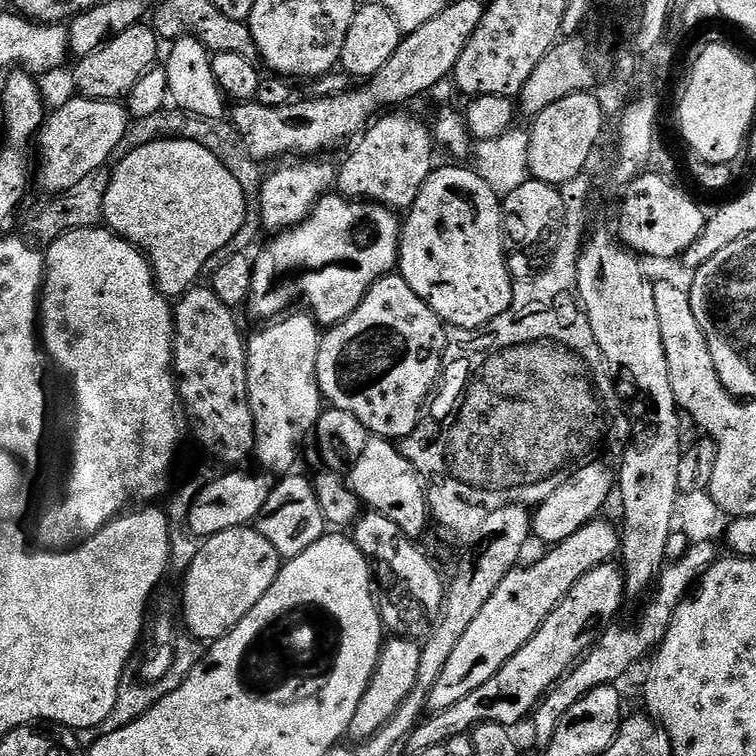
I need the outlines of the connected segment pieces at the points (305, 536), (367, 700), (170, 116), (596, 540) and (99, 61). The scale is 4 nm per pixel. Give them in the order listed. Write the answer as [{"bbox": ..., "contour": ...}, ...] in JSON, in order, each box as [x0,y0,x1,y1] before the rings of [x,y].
[{"bbox":[254,474,326,558],"contour":[[[288,474],[284,481],[277,483],[269,494],[268,501],[260,515],[254,521],[256,531],[278,550],[281,558],[291,558],[302,554],[302,550],[310,550],[314,542],[318,542],[326,534],[324,514],[320,509],[320,502],[316,497],[316,490],[311,479],[297,474]]]},{"bbox":[348,638,421,741],"contour":[[[412,638],[395,639],[389,639],[381,648],[376,669],[366,686],[366,694],[362,694],[362,702],[358,702],[358,710],[354,710],[354,718],[348,727],[348,736],[353,741],[368,740],[378,730],[382,730],[382,726],[386,726],[386,722],[394,718],[394,714],[414,690],[418,678],[421,645],[415,644],[415,639]]]},{"bbox":[115,106,263,234],"contour":[[[166,106],[162,111],[155,111],[154,114],[147,115],[146,118],[133,121],[122,136],[122,142],[118,142],[115,159],[117,161],[126,158],[126,154],[140,149],[143,145],[148,145],[158,139],[179,139],[198,142],[205,146],[224,166],[230,174],[234,175],[238,184],[242,188],[243,196],[246,198],[246,218],[244,219],[244,229],[248,234],[256,233],[263,229],[261,222],[261,202],[260,187],[263,184],[262,171],[259,163],[252,159],[249,151],[246,150],[245,140],[237,131],[234,124],[227,119],[204,119],[201,116],[190,115],[177,108]]]},{"bbox":[428,518,621,713],"contour":[[[604,518],[592,520],[582,530],[578,530],[570,538],[566,538],[541,558],[537,564],[529,568],[517,567],[490,594],[490,602],[482,606],[482,614],[470,622],[466,634],[462,634],[458,646],[454,646],[454,654],[450,654],[446,662],[446,670],[434,684],[428,695],[428,708],[433,713],[443,712],[444,709],[454,706],[454,702],[462,702],[466,694],[474,694],[482,682],[490,682],[498,670],[546,622],[546,618],[566,598],[566,594],[584,574],[594,570],[600,564],[609,563],[621,551],[621,533],[617,525],[607,524]]]},{"bbox":[71,22,162,100],"contour":[[[141,22],[122,30],[122,34],[112,37],[96,52],[81,56],[71,69],[76,91],[86,100],[115,100],[127,97],[132,88],[152,68],[157,67],[156,55],[160,52],[162,41],[147,23]]]}]

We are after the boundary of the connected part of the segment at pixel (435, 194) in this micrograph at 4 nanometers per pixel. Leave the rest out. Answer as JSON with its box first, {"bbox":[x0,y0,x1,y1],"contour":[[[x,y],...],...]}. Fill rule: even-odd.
{"bbox":[398,167,514,330],"contour":[[[437,167],[430,174],[430,178],[426,178],[426,182],[422,186],[418,198],[413,202],[412,207],[407,209],[406,215],[403,217],[402,227],[400,229],[400,259],[398,261],[398,272],[399,275],[404,277],[404,281],[410,286],[410,290],[414,290],[414,292],[418,294],[418,298],[422,298],[430,305],[434,310],[434,314],[438,314],[445,325],[467,330],[483,328],[484,325],[490,323],[494,318],[498,318],[498,314],[505,312],[512,301],[514,276],[508,273],[508,260],[504,257],[504,244],[506,245],[506,233],[504,230],[502,200],[501,197],[496,196],[494,190],[487,185],[481,173],[476,170],[475,172],[471,172],[468,168]]]}

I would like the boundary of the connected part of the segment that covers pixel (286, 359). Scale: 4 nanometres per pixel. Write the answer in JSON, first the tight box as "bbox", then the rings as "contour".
{"bbox":[247,311,322,473],"contour":[[[293,311],[275,322],[269,323],[261,332],[256,332],[247,341],[248,349],[248,397],[250,410],[256,419],[256,447],[259,452],[280,452],[281,473],[293,471],[300,447],[315,433],[322,413],[322,397],[316,385],[316,359],[322,339],[321,325],[307,311]]]}

